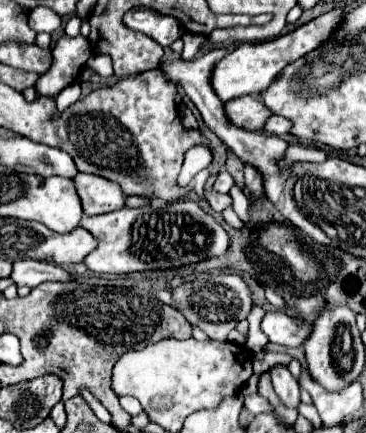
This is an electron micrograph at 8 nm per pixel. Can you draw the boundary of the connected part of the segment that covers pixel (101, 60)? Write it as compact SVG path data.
M93 54L87 60L87 66L95 68L95 72L99 76L113 76L113 64L111 64L111 56L109 54Z

